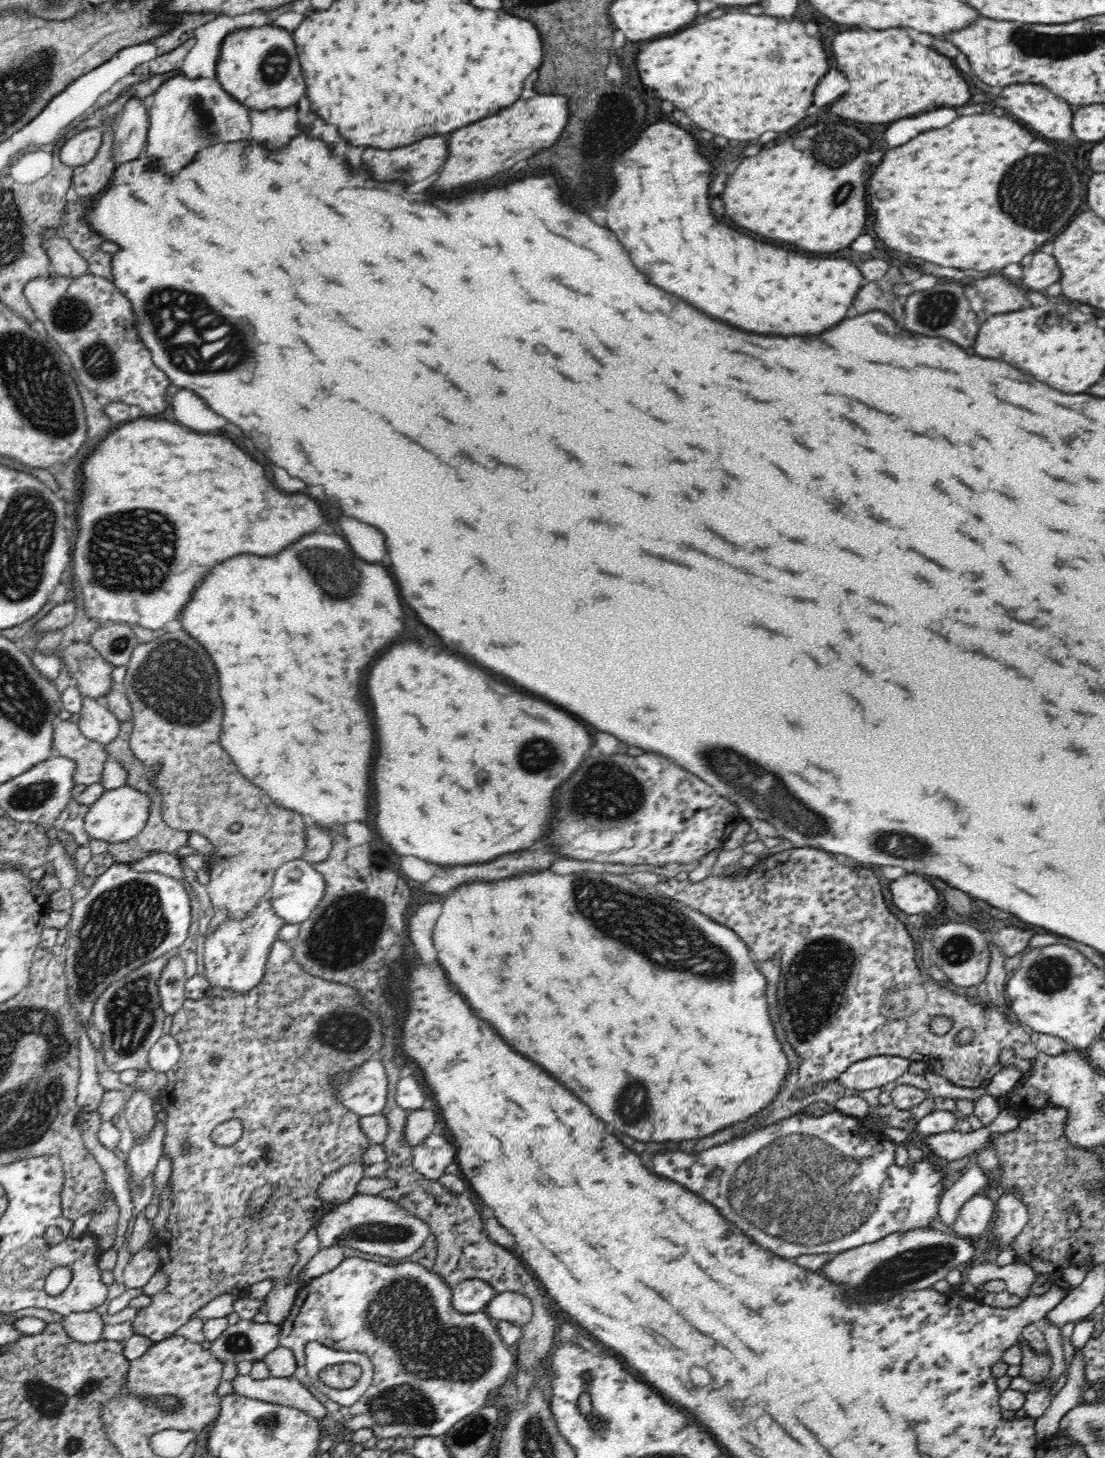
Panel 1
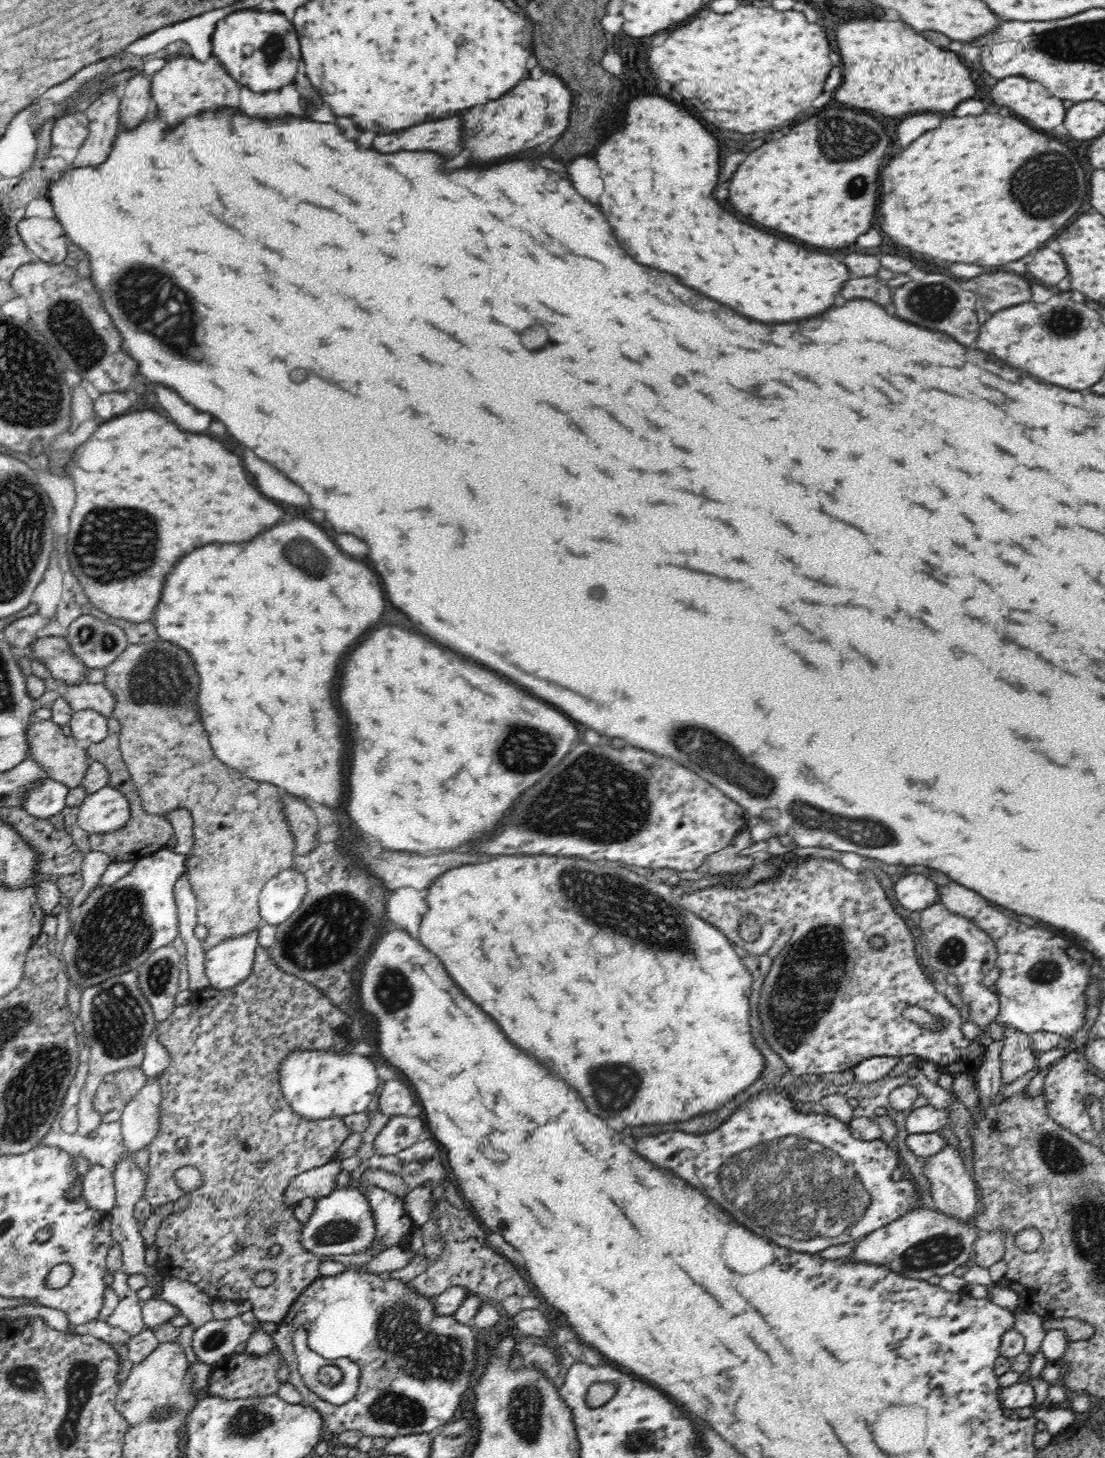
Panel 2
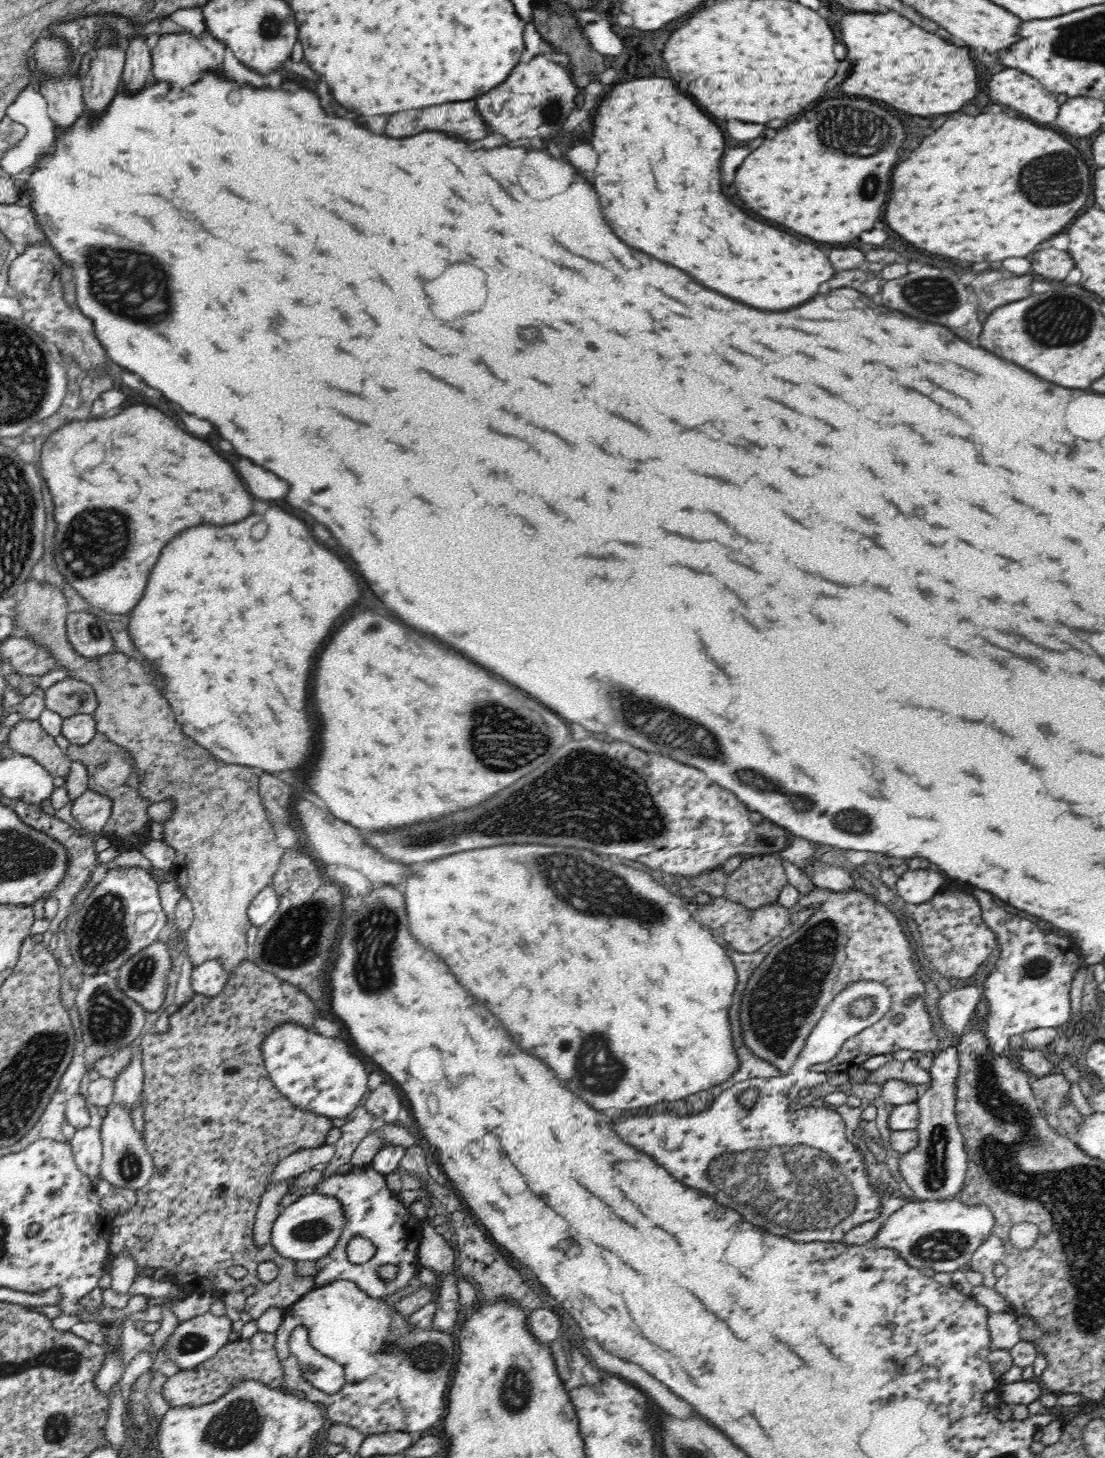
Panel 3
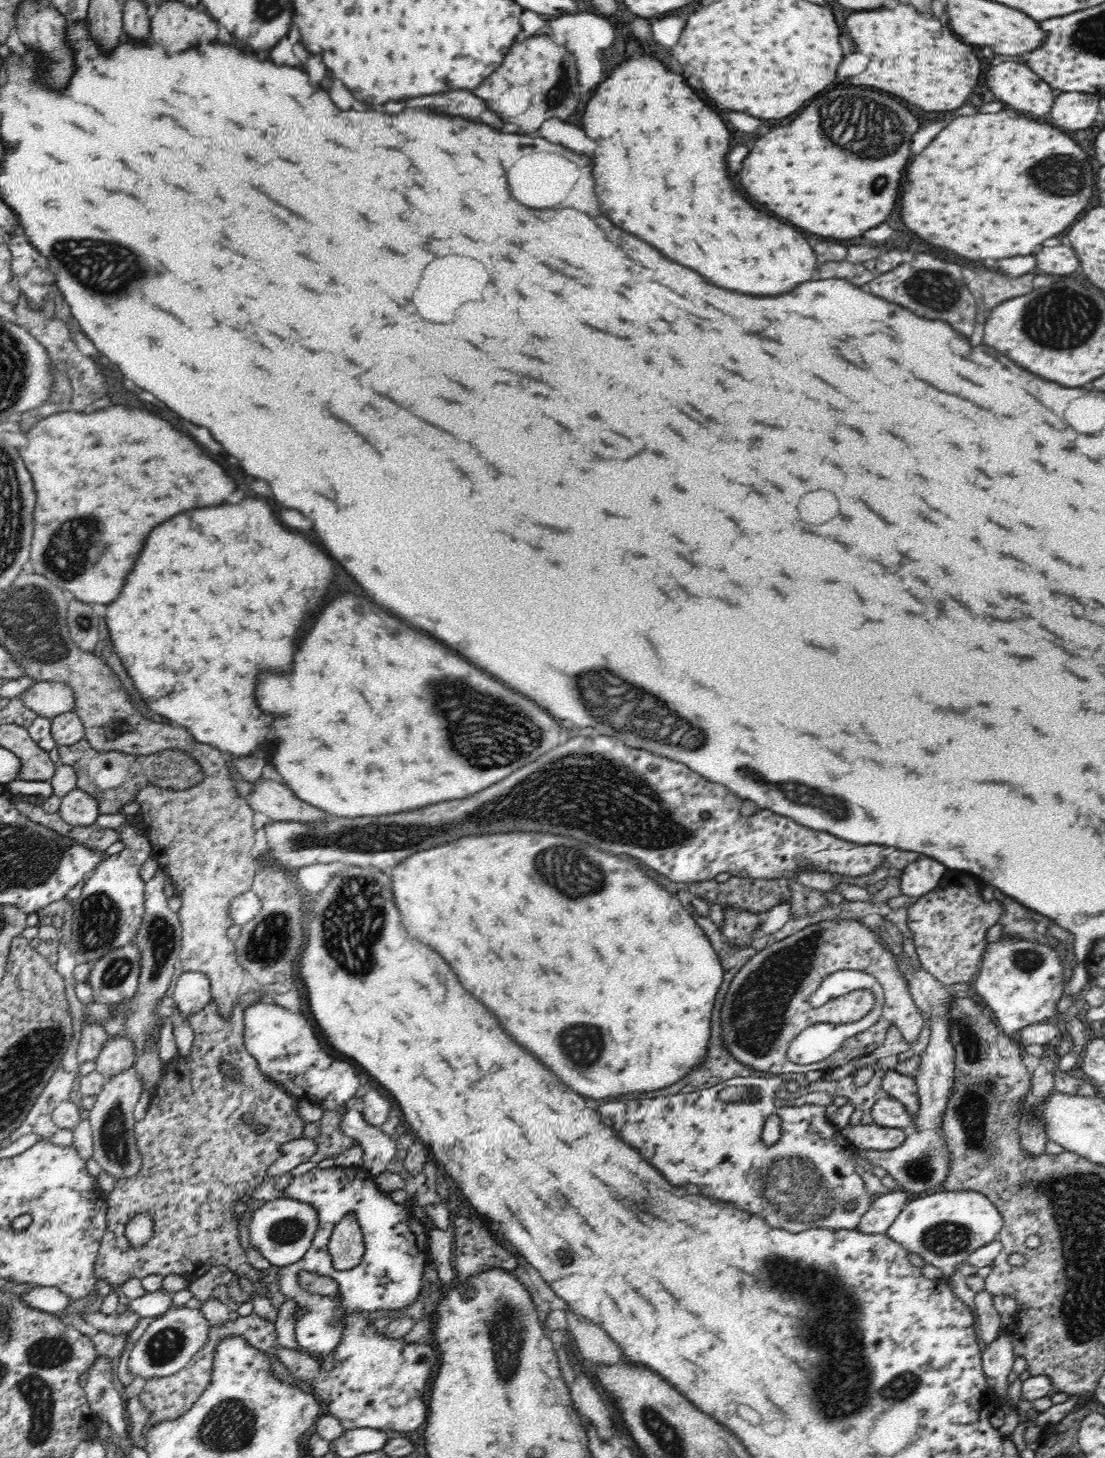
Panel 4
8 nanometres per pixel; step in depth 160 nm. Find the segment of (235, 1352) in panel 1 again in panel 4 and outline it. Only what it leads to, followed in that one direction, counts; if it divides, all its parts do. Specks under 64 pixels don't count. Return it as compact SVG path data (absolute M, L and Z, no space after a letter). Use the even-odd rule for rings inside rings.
M174 1306L168 1308L160 1316L156 1316L154 1321L144 1330L140 1339L134 1343L130 1356L128 1356L128 1373L135 1378L144 1378L146 1381L152 1379L172 1376L175 1372L182 1370L190 1362L191 1358L204 1346L209 1336L209 1323L204 1317L204 1313L194 1308Z

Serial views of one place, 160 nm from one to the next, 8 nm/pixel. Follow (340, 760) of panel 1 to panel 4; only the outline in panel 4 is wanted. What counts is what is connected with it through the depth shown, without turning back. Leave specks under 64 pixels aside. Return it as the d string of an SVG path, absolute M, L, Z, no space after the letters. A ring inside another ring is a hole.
M244 498L236 504L222 504L218 508L200 508L196 510L196 518L192 518L190 514L172 516L172 520L166 520L158 528L154 528L154 532L148 534L148 540L132 572L128 574L124 592L120 592L120 596L106 606L106 614L103 614L106 620L103 620L102 628L108 631L108 639L116 655L120 654L118 656L120 663L132 681L135 698L145 712L148 712L152 718L168 720L173 725L188 729L198 743L212 745L223 751L225 755L248 756L268 746L270 722L272 722L272 716L264 716L256 706L254 678L262 668L270 672L278 672L278 670L288 670L292 666L292 656L294 656L300 626L312 620L312 614L328 598L332 580L334 580L334 562L328 558L328 552L324 552L324 548L316 548L308 540L304 540L304 536L282 528L270 504L254 498Z

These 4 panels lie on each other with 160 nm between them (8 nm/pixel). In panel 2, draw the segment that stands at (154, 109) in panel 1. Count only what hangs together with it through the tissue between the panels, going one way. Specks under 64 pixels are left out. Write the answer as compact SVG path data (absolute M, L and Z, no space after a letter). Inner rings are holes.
M210 53L210 58L206 60L196 60L191 54L174 54L164 60L164 66L154 73L151 79L151 95L170 126L184 122L186 116L196 112L214 112L220 106L240 108L240 88L236 86L236 80L232 80L232 76L224 72L226 68L213 53Z

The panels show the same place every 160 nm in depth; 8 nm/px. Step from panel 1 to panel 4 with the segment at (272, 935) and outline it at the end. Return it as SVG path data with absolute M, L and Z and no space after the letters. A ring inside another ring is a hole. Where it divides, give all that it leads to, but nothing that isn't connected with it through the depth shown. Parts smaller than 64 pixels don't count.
M182 973L172 994L174 1010L180 1013L180 1019L188 1023L189 1016L200 1012L210 1000L210 981L204 973Z

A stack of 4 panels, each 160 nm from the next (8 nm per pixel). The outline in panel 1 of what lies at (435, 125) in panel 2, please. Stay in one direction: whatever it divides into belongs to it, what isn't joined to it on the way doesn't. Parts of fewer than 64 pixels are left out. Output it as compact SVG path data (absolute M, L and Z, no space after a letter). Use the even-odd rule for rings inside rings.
M432 136L432 138L424 138L416 144L408 144L396 150L368 148L362 156L362 162L370 166L370 172L376 180L402 180L402 182L414 184L418 180L426 180L428 176L432 176L444 164L444 158L446 158L444 136Z

